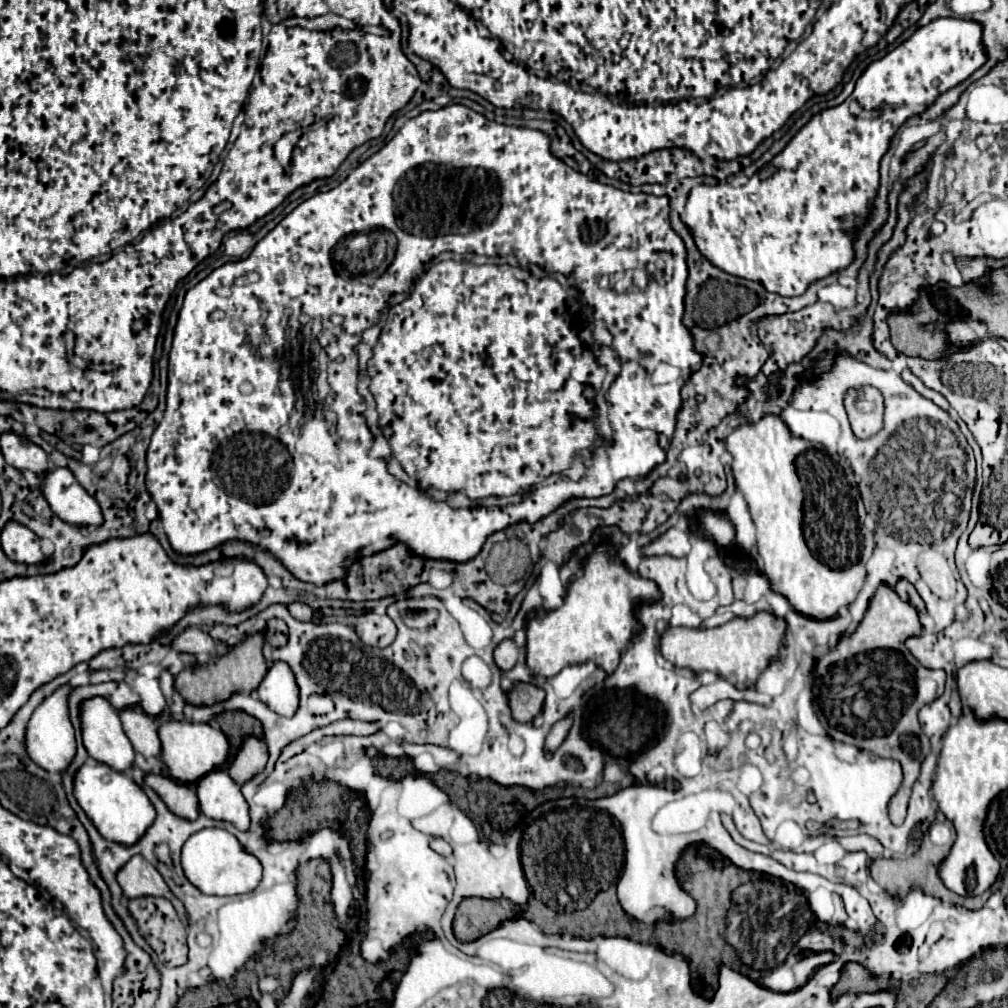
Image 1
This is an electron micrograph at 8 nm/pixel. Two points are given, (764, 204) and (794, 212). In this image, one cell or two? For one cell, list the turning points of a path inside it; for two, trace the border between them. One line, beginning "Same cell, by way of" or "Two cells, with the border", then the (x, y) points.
Same cell, by way of (790, 198)

